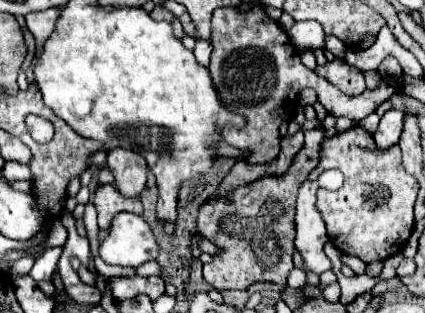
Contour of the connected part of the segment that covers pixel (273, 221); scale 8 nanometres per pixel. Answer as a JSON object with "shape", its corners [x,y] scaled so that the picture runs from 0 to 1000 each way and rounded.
{"shape":[[[722,415],[718,466],[666,562],[609,569],[581,594],[558,601],[534,633],[487,639],[468,665],[464,735],[473,754],[520,786],[525,805],[501,837],[478,850],[487,907],[506,927],[581,920],[600,901],[671,907],[689,863],[689,722],[694,722],[694,639],[708,581],[751,524],[751,466],[760,415]]]}

